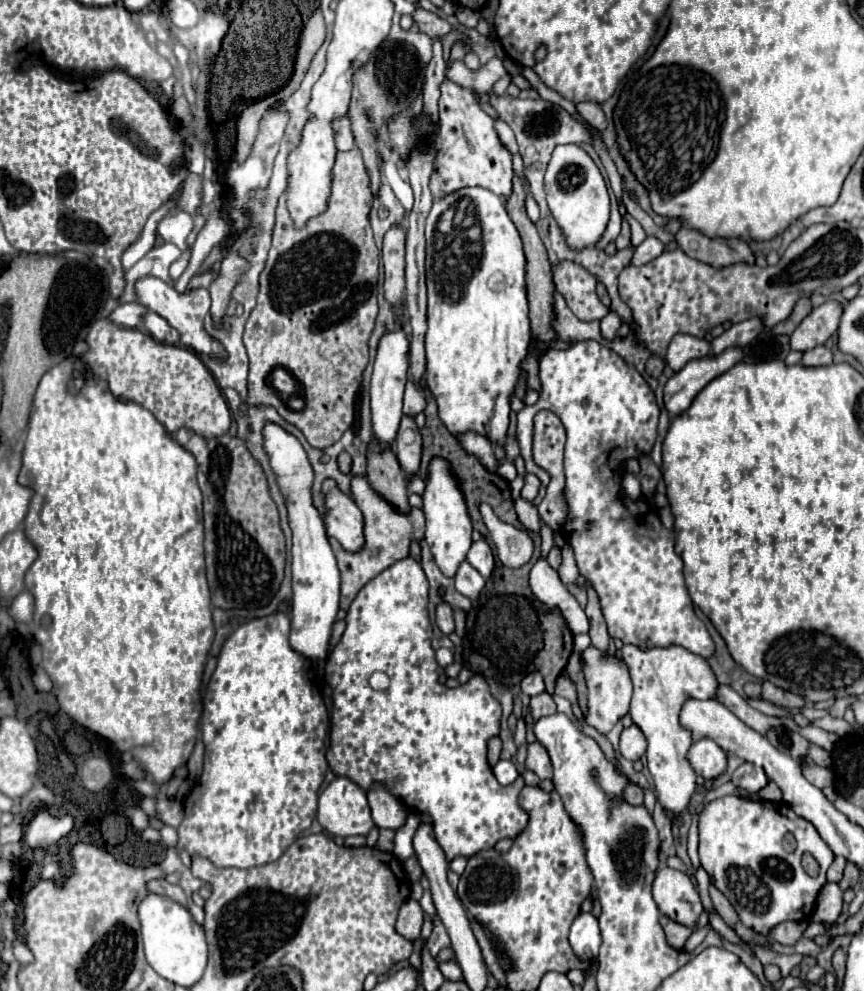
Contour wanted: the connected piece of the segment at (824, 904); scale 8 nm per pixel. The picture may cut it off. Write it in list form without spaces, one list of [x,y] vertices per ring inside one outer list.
[[[827,882],[819,892],[811,920],[821,922],[825,926],[833,926],[841,914],[841,908],[843,908],[843,890],[839,888],[839,884]]]

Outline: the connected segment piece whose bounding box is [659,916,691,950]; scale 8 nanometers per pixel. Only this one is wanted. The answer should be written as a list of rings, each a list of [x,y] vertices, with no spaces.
[[[661,916],[659,922],[661,922],[663,930],[665,930],[667,944],[673,946],[673,948],[677,948],[677,950],[681,950],[685,946],[687,938],[691,936],[691,928],[683,926],[683,924],[677,924],[677,922],[671,922],[671,918],[667,918],[667,916]]]

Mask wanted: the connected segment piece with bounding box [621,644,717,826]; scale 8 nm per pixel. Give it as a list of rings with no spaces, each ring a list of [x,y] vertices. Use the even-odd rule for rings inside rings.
[[[625,644],[621,648],[621,654],[631,670],[631,680],[635,688],[629,716],[647,738],[647,768],[653,776],[657,798],[667,816],[681,826],[683,810],[689,806],[689,800],[697,788],[697,776],[685,758],[691,746],[691,734],[687,734],[687,730],[679,726],[679,710],[687,698],[713,698],[717,680],[707,660],[685,650],[683,646],[671,644],[665,648],[653,646],[645,650],[635,644]]]

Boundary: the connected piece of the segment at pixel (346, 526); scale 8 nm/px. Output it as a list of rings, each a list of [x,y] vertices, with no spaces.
[[[333,478],[323,480],[321,494],[325,498],[325,530],[329,536],[337,538],[339,544],[355,552],[359,546],[363,546],[363,514],[355,506],[355,502],[339,490],[337,482]]]

